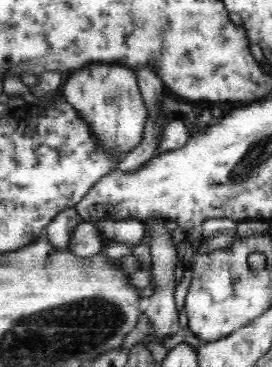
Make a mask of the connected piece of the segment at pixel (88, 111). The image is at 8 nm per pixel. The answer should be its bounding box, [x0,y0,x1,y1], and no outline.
[60,64,149,159]

